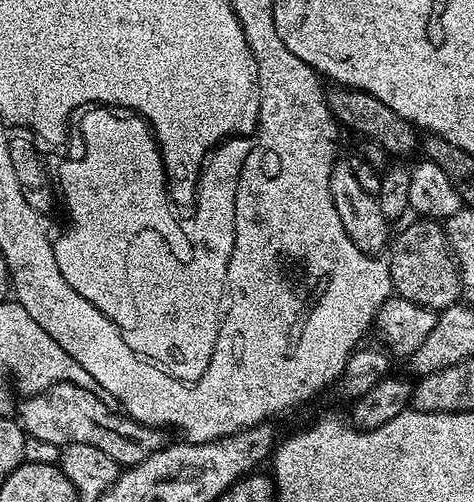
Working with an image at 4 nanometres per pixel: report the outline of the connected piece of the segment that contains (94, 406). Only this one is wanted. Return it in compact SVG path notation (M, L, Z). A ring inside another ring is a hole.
M59 383L42 393L27 396L23 402L24 408L21 409L20 415L18 411L18 422L24 428L25 436L32 438L33 435L40 443L53 443L53 448L56 449L65 447L68 443L94 445L97 449L102 449L102 453L114 457L114 461L120 464L121 468L132 467L138 461L146 461L146 457L150 457L150 453L154 453L166 443L165 432L161 428L147 427L119 410L102 405L102 401L98 401L98 397L94 397L94 393L73 383Z

